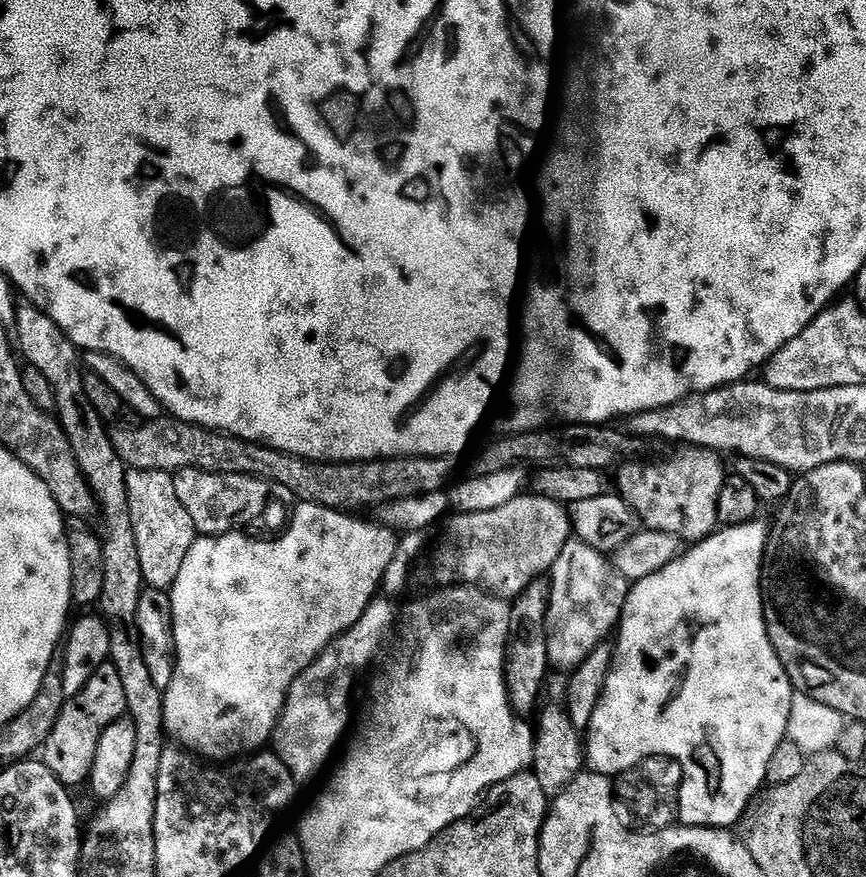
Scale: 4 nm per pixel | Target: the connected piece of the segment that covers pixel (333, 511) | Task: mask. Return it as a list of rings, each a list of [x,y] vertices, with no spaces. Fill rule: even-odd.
[[[320,504],[295,505],[292,521],[288,529],[277,540],[255,540],[252,536],[243,536],[243,531],[229,530],[219,534],[200,534],[189,546],[188,553],[176,574],[176,581],[170,589],[172,625],[172,646],[174,663],[168,687],[163,689],[163,731],[173,736],[179,747],[203,758],[208,762],[228,762],[239,757],[257,740],[260,746],[269,743],[284,709],[284,700],[288,696],[288,687],[295,682],[303,668],[308,667],[336,637],[347,628],[353,628],[362,618],[362,614],[372,603],[375,590],[381,585],[384,570],[396,553],[398,536],[393,529],[383,523],[371,524],[368,520],[359,520],[356,516],[347,516],[347,511],[339,508],[323,508]]]

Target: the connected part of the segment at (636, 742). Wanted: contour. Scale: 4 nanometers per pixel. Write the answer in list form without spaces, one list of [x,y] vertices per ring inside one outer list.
[[[755,518],[748,523],[736,524],[732,527],[721,527],[719,530],[706,537],[705,540],[693,543],[692,548],[677,556],[674,562],[670,562],[666,566],[662,566],[662,570],[658,570],[658,574],[650,574],[650,578],[642,578],[635,581],[628,589],[628,597],[626,598],[626,606],[620,615],[618,631],[614,636],[614,651],[612,653],[612,665],[610,666],[609,676],[606,678],[605,688],[602,690],[601,697],[598,698],[597,708],[590,718],[589,726],[586,731],[586,764],[593,772],[600,772],[603,776],[616,778],[628,769],[628,764],[636,764],[636,760],[648,758],[648,752],[672,752],[672,756],[680,756],[680,760],[684,760],[684,772],[688,772],[688,780],[684,780],[684,826],[689,828],[722,828],[731,829],[733,826],[739,825],[740,820],[744,817],[745,810],[749,804],[756,799],[758,793],[766,784],[766,766],[770,766],[770,758],[774,754],[774,750],[778,750],[778,746],[784,741],[788,735],[788,723],[790,722],[790,702],[794,695],[794,687],[792,688],[792,680],[788,677],[788,672],[784,669],[784,664],[780,661],[780,656],[776,653],[776,648],[772,645],[772,640],[768,637],[768,624],[764,621],[764,600],[766,604],[766,592],[762,587],[762,573],[766,568],[766,559],[764,560],[764,551],[768,548],[768,528],[763,524],[760,518]]]

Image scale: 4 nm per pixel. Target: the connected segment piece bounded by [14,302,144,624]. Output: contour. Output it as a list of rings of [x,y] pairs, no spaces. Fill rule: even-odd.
[[[24,302],[17,307],[16,320],[14,323],[14,340],[21,352],[25,356],[26,361],[31,367],[34,367],[45,375],[48,383],[51,384],[51,390],[55,394],[55,413],[63,432],[67,434],[67,440],[71,444],[72,453],[75,454],[75,460],[79,464],[80,472],[83,474],[88,483],[89,491],[93,495],[93,499],[102,512],[102,522],[98,524],[98,532],[101,537],[101,545],[103,548],[103,592],[100,595],[98,606],[101,607],[103,617],[114,624],[118,622],[124,624],[131,623],[136,616],[137,602],[140,600],[140,594],[143,587],[141,578],[141,563],[138,562],[137,544],[134,542],[133,526],[129,521],[128,499],[126,498],[125,474],[126,466],[117,457],[113,448],[111,437],[109,436],[107,427],[103,421],[92,409],[89,402],[88,394],[84,391],[84,376],[77,372],[80,362],[80,356],[75,344],[69,342],[65,336],[65,332],[55,324],[45,312],[40,311],[35,304]]]

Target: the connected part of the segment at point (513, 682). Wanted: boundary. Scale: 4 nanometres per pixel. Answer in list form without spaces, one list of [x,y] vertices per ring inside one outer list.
[[[539,577],[511,605],[508,620],[508,640],[505,643],[504,672],[506,689],[513,707],[528,706],[537,700],[542,680],[550,670],[546,650],[545,618],[549,606],[549,579]]]

